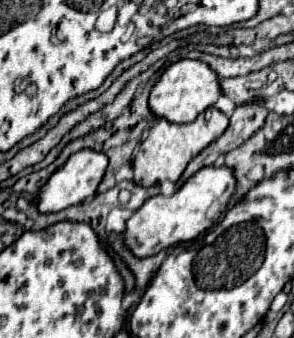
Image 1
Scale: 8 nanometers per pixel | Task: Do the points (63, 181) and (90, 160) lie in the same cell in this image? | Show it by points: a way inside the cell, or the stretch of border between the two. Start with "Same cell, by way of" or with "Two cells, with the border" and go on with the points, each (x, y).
Same cell, by way of (74, 167)

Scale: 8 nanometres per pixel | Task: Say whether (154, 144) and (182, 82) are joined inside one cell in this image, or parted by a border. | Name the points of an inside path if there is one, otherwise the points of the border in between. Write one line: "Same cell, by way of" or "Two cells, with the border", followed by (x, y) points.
Two cells, with the border (157, 119), (167, 119), (171, 123), (192, 123), (201, 113), (214, 106)

